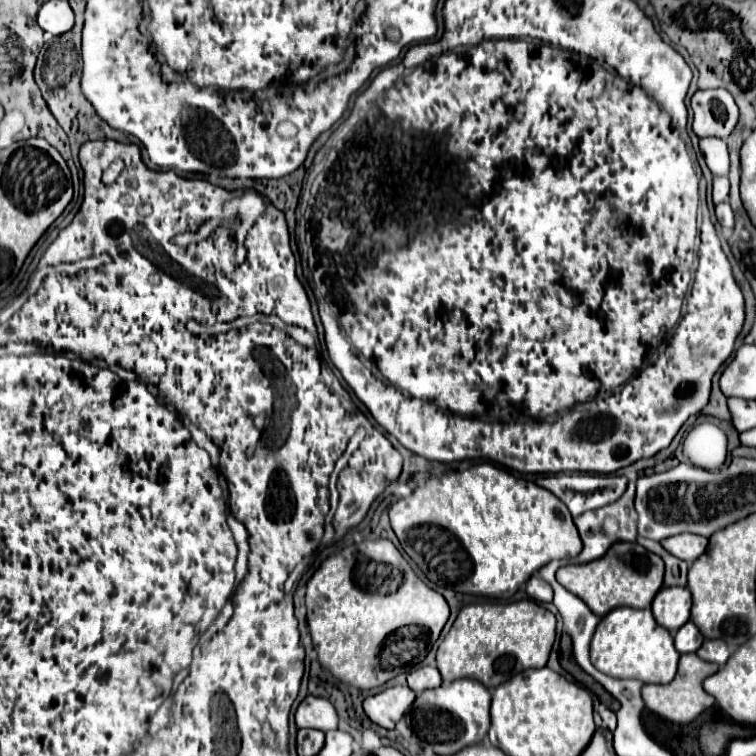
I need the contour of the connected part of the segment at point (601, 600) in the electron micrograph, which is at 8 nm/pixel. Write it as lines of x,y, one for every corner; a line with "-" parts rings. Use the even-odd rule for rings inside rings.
615,543
601,559
583,565
565,565
557,571
557,581
585,601
585,605
599,617
617,607
647,609
655,593
663,587
663,559
647,551
639,543

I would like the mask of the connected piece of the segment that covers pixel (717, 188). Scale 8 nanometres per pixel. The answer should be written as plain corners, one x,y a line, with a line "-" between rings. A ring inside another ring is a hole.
727,177
713,179
713,201
715,201
715,205
719,205
727,199
729,199
729,179

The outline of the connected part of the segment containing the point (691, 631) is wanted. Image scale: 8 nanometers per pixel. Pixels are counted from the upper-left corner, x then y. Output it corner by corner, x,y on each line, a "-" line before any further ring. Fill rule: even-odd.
687,621
677,633
675,633
675,649
679,653
695,653
701,643
705,641
705,637
701,635
701,631
691,623

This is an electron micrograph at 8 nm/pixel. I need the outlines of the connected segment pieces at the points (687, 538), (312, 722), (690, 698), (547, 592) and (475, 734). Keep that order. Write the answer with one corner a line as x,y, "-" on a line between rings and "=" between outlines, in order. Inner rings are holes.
679,533
679,535
663,539
661,545
677,559
683,559
691,565
699,555
703,555
703,551
707,547
707,539
701,535
695,535
695,533
=
307,695
305,701
299,703
295,713
295,723
299,729
319,729
319,731
331,731
337,729
339,715
331,701
323,697
=
681,655
675,679
667,685
643,685
643,701
647,709
661,715
663,719
669,719
673,723
691,723
695,717
699,717
705,709
709,709
715,703
715,699
703,691
701,683
705,677
717,673
717,669
719,667
715,663
707,663
697,655
=
533,575
529,581
527,581
527,593
531,599
535,601
541,601
541,603
549,603
553,599
553,589
547,581
543,581
539,575
=
457,679
437,689
427,689
417,695
409,715
411,727
419,741
431,745
437,755
453,755
467,745
479,743
491,725
491,693
475,679

